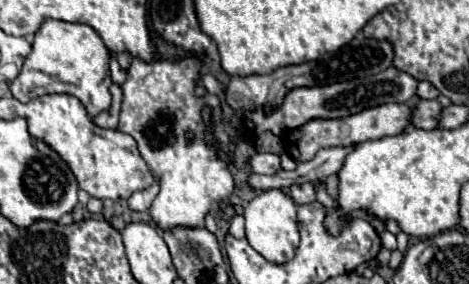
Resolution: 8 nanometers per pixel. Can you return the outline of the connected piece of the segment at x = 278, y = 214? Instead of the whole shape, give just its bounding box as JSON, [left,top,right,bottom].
[245,190,299,264]

